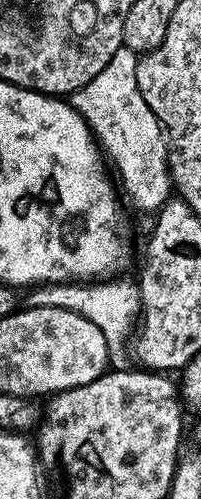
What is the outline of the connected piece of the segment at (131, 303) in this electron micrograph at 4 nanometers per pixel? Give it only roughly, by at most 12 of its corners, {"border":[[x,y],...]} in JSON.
{"border":[[137,282],[39,285],[32,307],[68,309],[92,321],[110,367],[127,366],[142,313]]}

